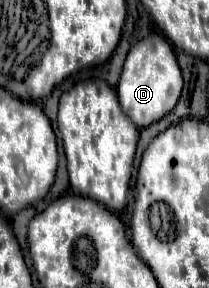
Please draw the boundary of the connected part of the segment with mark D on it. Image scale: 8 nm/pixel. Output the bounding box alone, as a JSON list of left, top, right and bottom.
[118,32,182,128]

